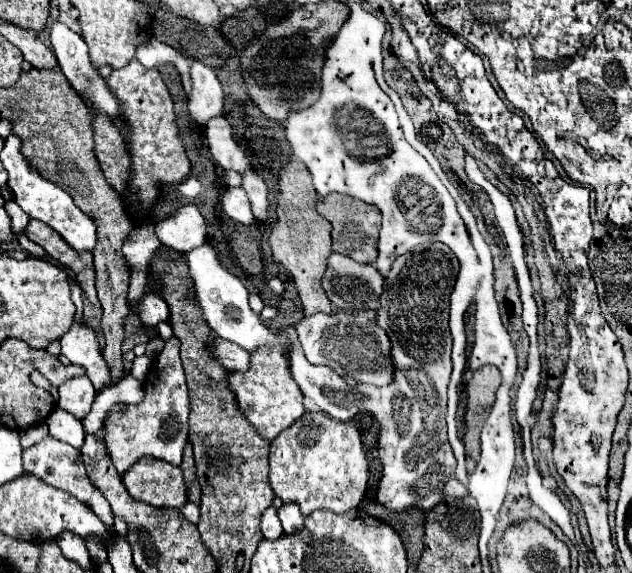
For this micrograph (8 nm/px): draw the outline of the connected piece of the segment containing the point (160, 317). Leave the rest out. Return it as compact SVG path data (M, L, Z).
M146 292L142 298L142 316L138 316L142 324L156 326L160 322L170 322L170 308L156 292Z

